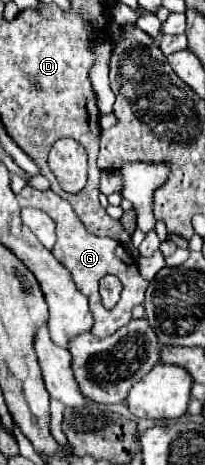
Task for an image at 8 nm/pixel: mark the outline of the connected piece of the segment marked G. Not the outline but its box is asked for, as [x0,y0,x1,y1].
[17,186,149,338]

